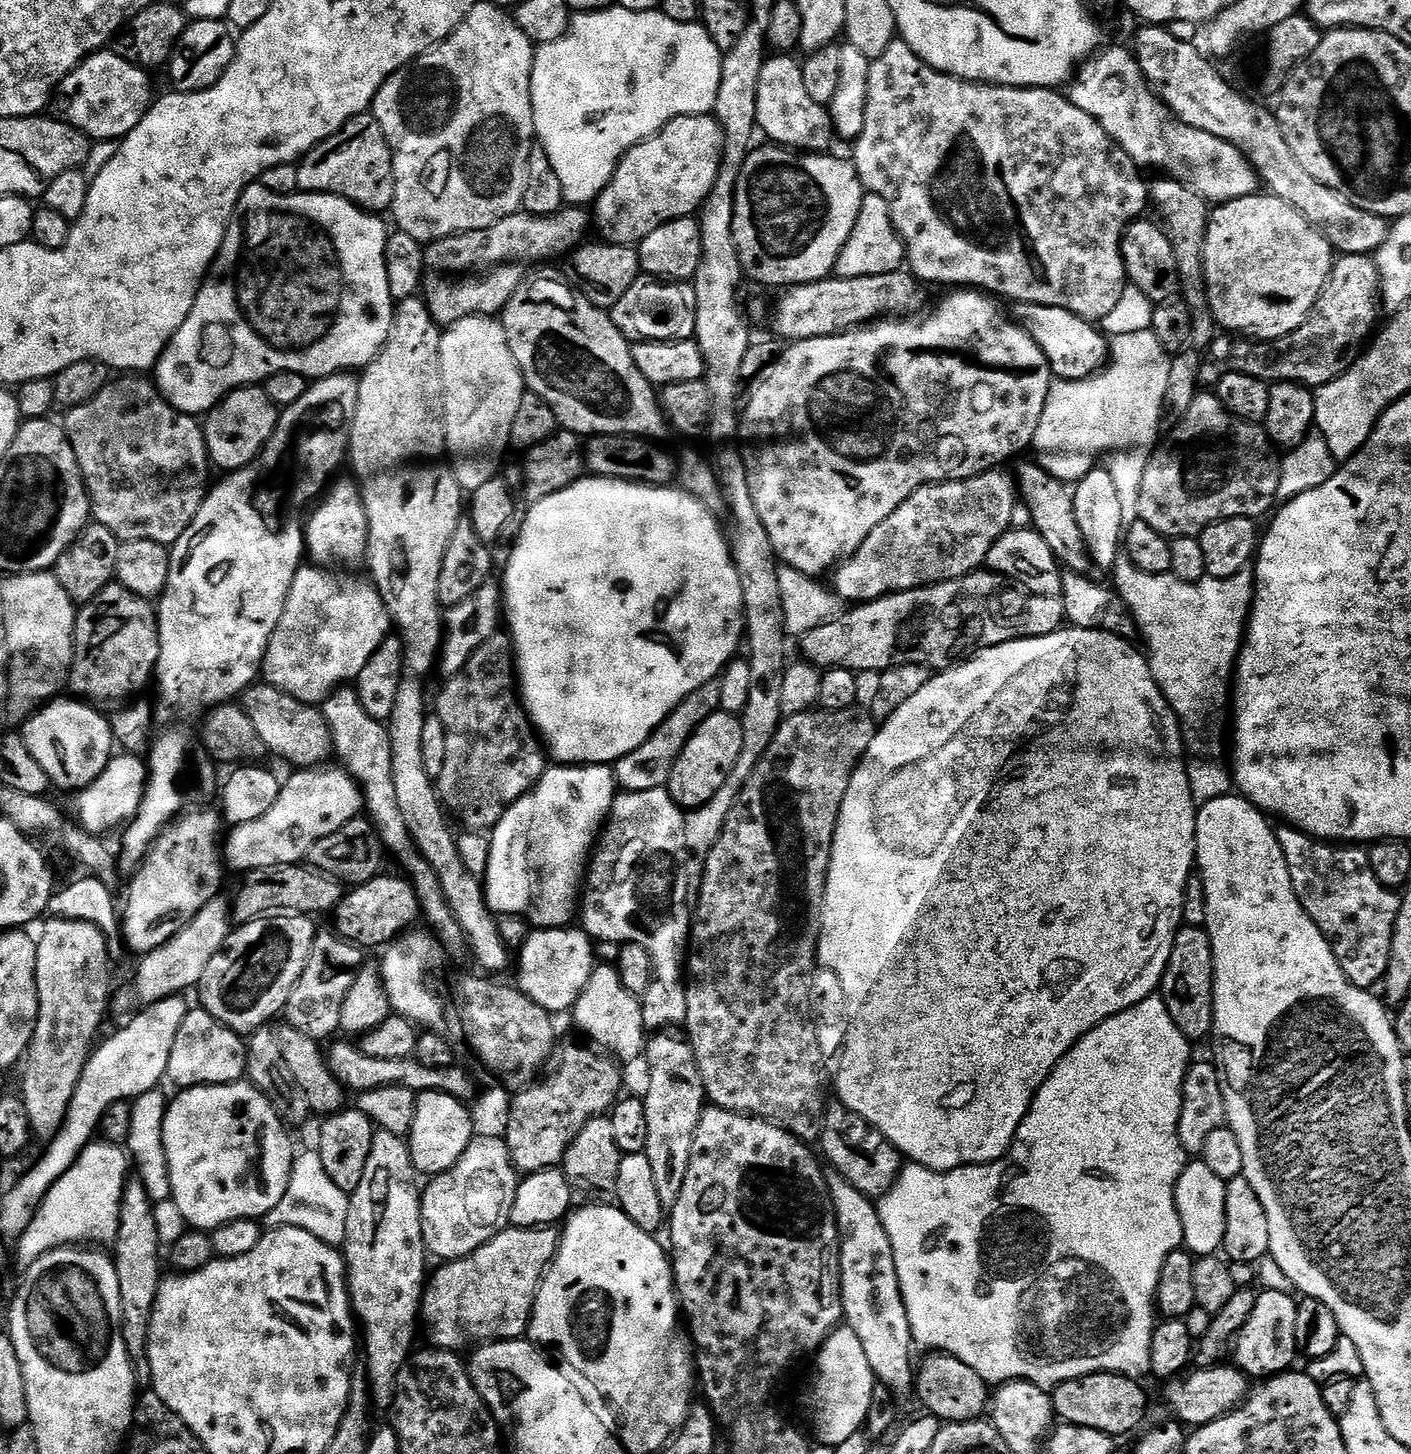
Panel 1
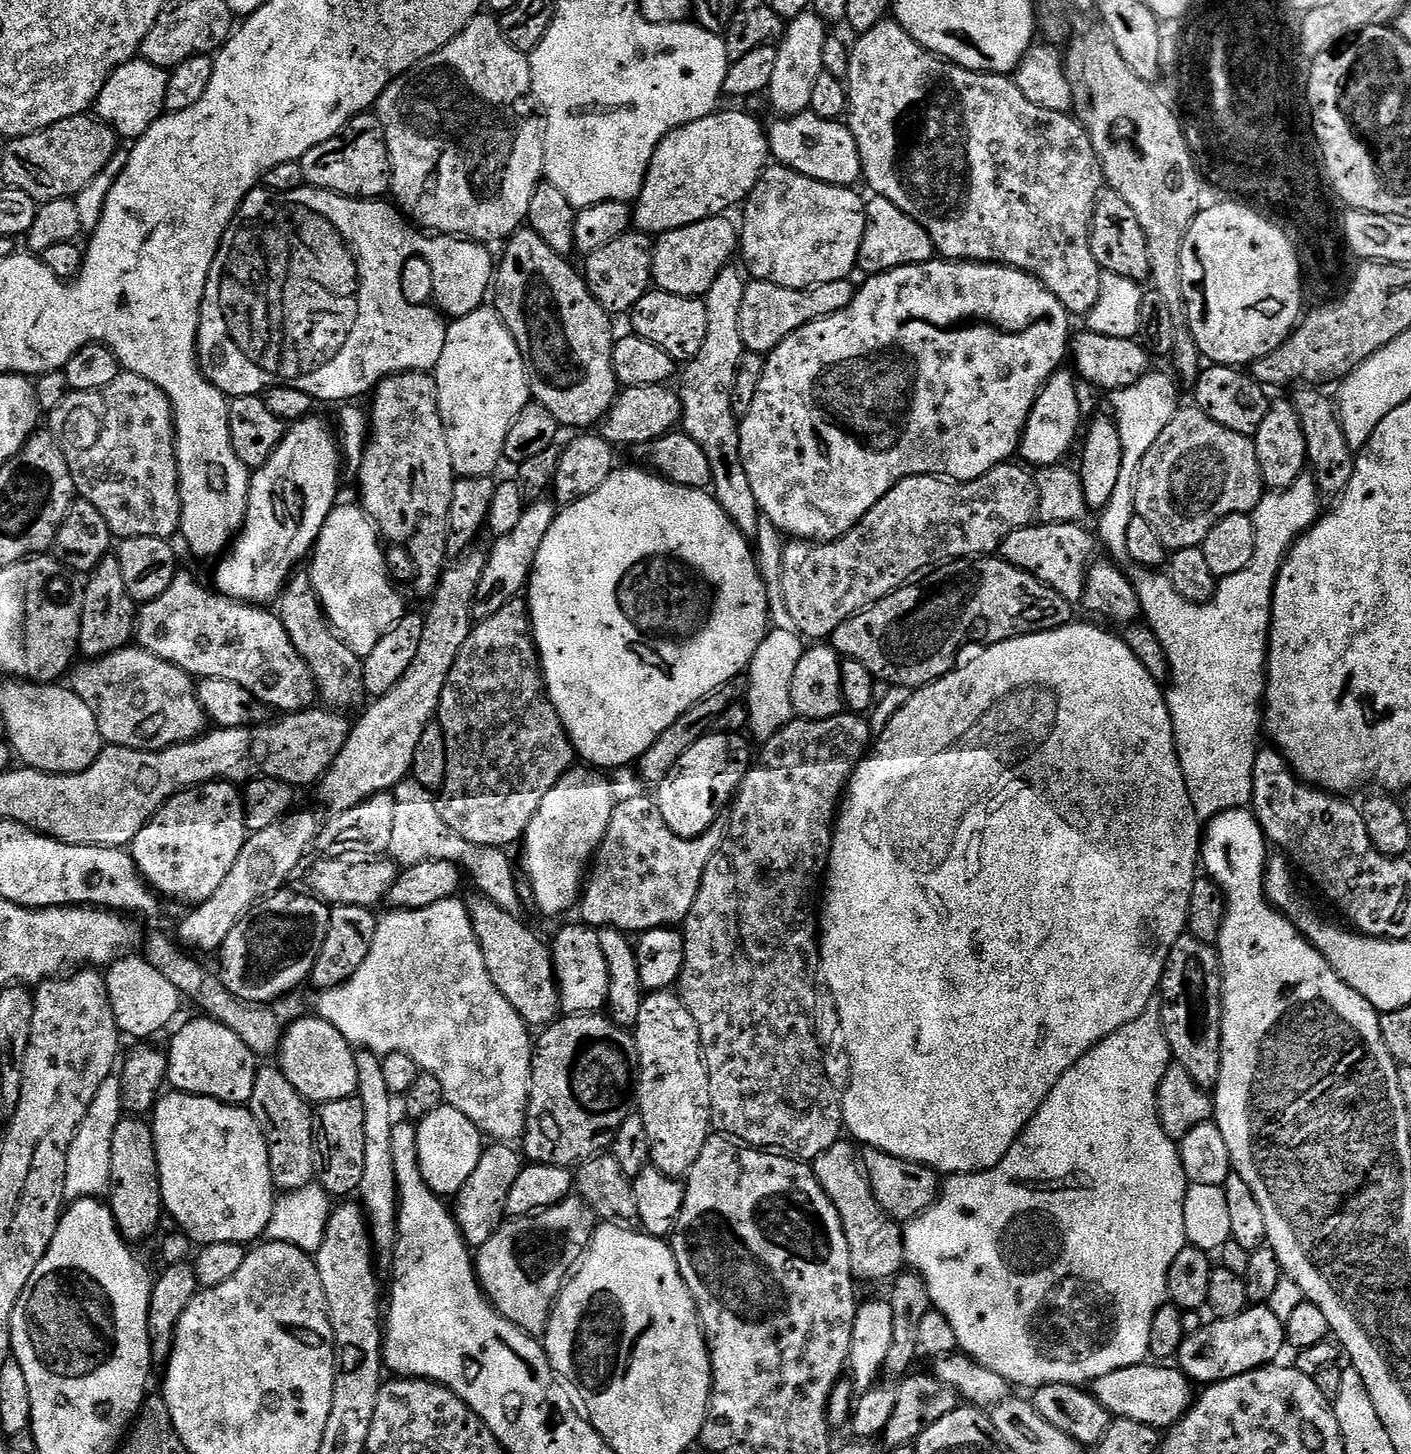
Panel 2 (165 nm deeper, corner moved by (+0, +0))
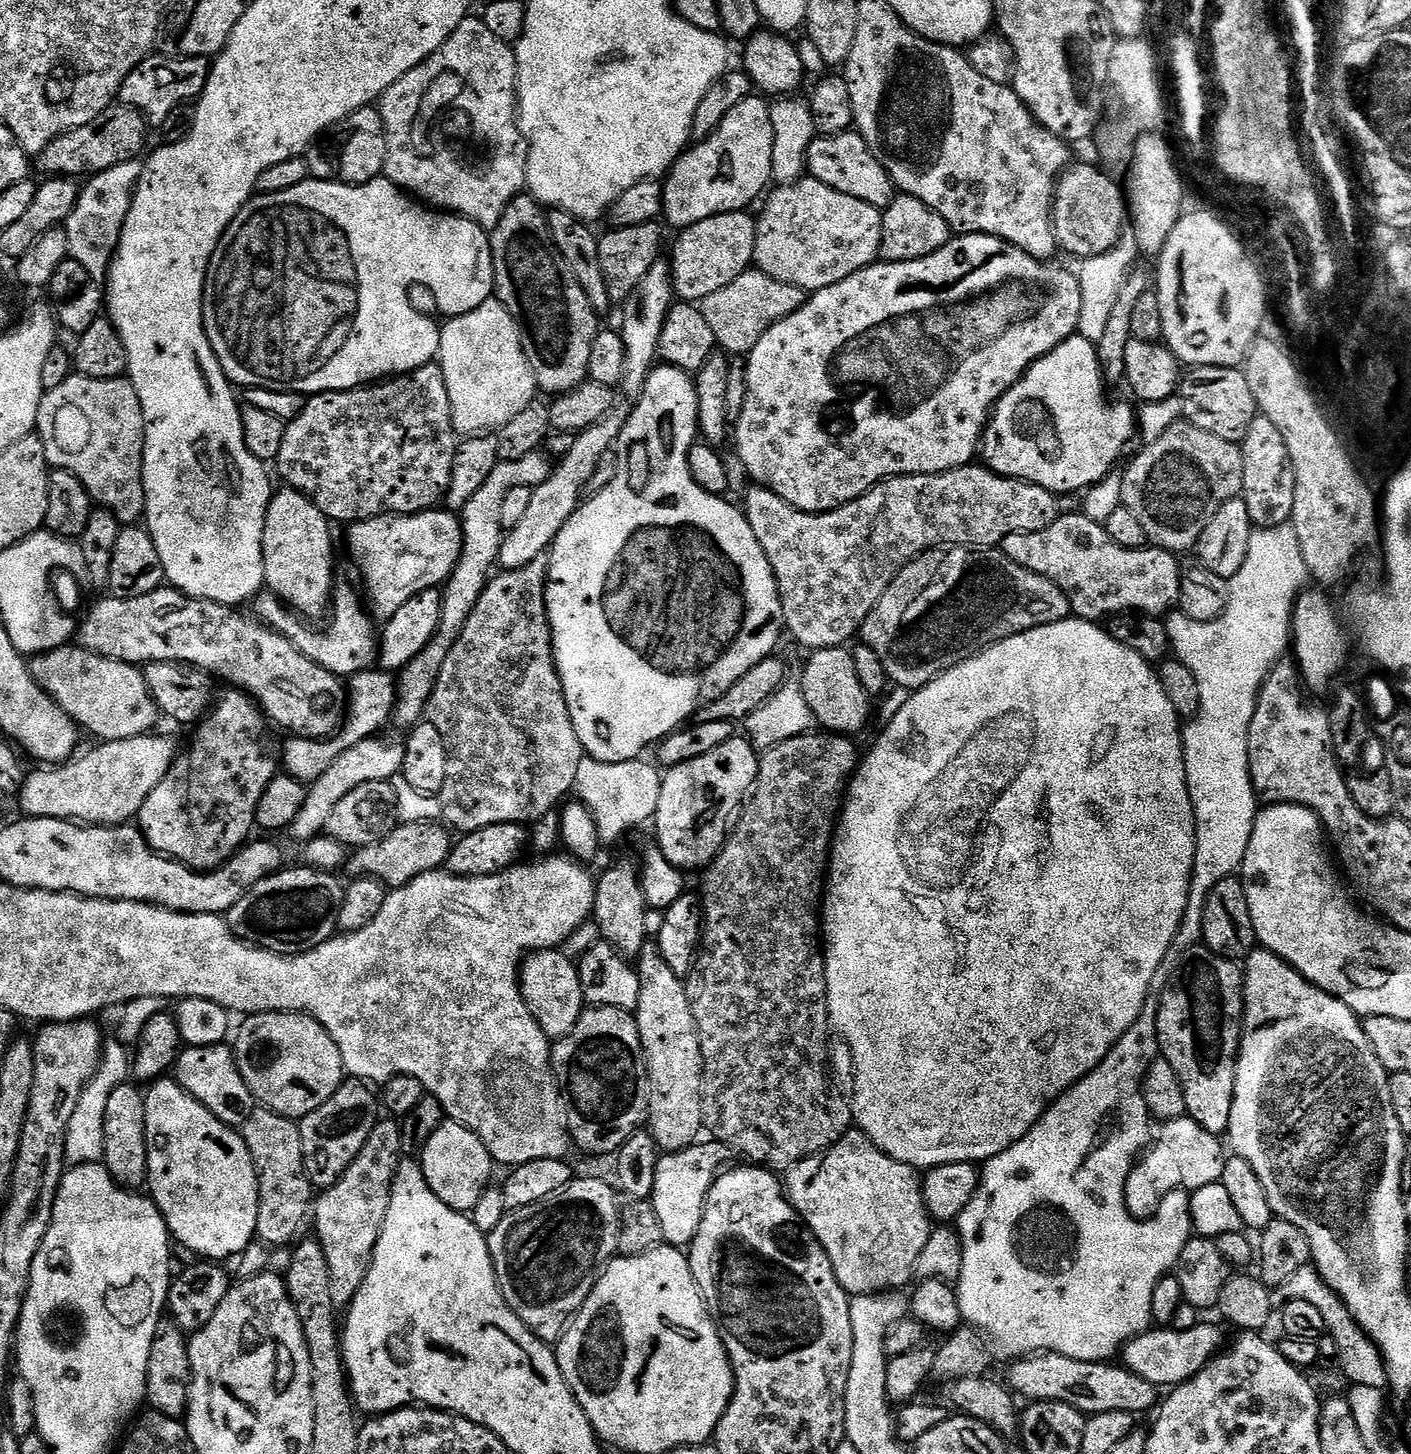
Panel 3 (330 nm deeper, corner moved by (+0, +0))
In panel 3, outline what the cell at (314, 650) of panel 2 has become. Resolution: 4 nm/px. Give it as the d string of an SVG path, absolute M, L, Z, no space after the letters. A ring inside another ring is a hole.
M281 487L268 504L266 526L262 534L262 562L264 563L264 582L271 595L279 597L289 608L305 618L320 616L329 611L334 600L332 584L332 528L333 525L324 517L322 510L314 506L310 497L297 488Z

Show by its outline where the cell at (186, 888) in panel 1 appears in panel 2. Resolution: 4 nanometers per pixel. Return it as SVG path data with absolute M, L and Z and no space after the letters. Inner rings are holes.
M211 780L209 784L199 784L196 788L187 788L170 797L149 818L148 824L138 830L130 851L141 876L153 892L164 898L169 896L172 900L185 900L188 906L195 906L206 902L206 898L210 898L210 894L222 886L249 835L241 789L231 780Z

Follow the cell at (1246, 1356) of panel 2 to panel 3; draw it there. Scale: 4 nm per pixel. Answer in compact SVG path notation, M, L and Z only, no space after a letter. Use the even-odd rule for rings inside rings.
M1197 1322L1193 1328L1156 1326L1149 1331L1141 1332L1124 1345L1122 1364L1134 1374L1157 1386L1184 1384L1195 1378L1207 1364L1212 1363L1213 1356L1221 1351L1225 1343L1223 1340L1224 1336L1216 1324Z

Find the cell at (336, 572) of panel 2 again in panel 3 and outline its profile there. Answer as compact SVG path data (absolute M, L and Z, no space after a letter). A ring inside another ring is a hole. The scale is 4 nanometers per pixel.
M452 510L440 511L415 512L412 516L375 516L369 520L358 520L347 529L348 552L364 579L364 588L368 591L367 603L370 608L372 603L371 611L381 621L389 620L402 605L414 598L414 594L422 594L422 590L427 588L440 588L463 556L464 525L461 517Z

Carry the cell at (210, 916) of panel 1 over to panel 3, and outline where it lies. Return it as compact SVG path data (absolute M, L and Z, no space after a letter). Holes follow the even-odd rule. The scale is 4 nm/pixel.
M373 738L366 742L358 742L358 746L350 746L346 754L338 754L334 766L322 774L308 788L306 802L302 802L302 810L298 810L298 818L294 818L290 829L290 835L299 842L313 840L315 836L321 835L327 829L330 822L330 813L334 811L334 806L350 794L358 786L363 786L365 782L389 781L392 776L402 772L404 766L404 745L398 739L380 740L384 738Z

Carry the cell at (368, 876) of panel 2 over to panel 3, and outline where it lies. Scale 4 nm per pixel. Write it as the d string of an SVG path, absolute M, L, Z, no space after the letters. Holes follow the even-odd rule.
M399 823L389 836L382 838L382 842L355 849L347 861L346 872L349 872L349 877L352 878L373 876L389 889L395 890L414 882L414 878L422 874L443 869L447 865L453 843L453 833L443 823Z

